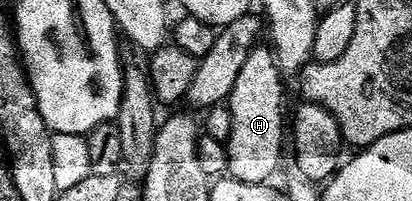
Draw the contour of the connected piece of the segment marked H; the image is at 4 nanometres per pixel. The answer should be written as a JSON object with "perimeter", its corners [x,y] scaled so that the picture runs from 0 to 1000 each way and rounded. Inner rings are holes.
{"perimeter":[[[624,229],[604,264],[597,323],[587,323],[587,363],[578,363],[578,403],[568,423],[558,498],[568,642],[549,716],[551,866],[590,910],[648,915],[658,896],[650,886],[680,831],[680,786],[689,771],[689,692],[694,711],[694,632],[689,652],[694,393],[680,368],[667,249],[643,234]]]}

